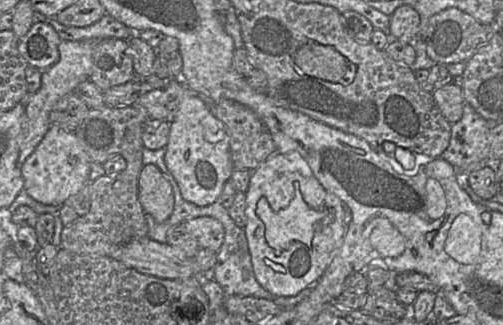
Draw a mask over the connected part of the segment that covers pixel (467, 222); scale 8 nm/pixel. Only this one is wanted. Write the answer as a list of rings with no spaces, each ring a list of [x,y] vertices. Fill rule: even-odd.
[[[459,214],[452,222],[445,244],[445,252],[462,264],[472,264],[481,247],[481,230],[467,214]]]

